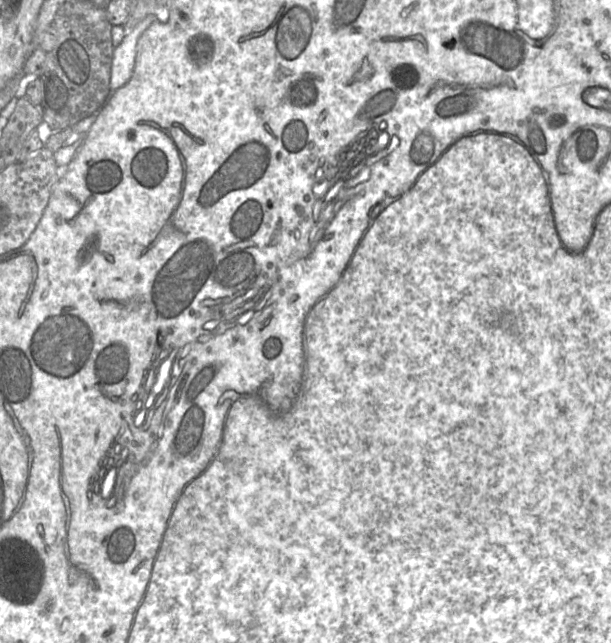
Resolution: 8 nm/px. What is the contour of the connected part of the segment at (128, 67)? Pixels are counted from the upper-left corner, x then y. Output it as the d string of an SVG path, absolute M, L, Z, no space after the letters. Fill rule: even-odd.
M156 9L154 14L149 14L133 29L127 30L124 39L114 48L111 77L110 77L110 97L127 82L135 68L135 57L137 44L143 32L155 21L166 22L169 17L169 9Z

